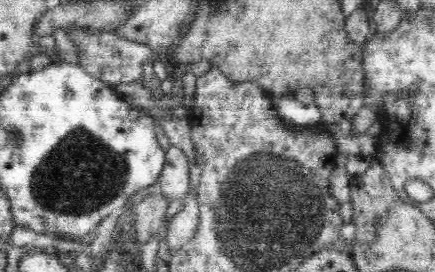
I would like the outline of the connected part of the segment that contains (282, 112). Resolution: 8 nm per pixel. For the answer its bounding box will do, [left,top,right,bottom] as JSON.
[276,91,322,125]

